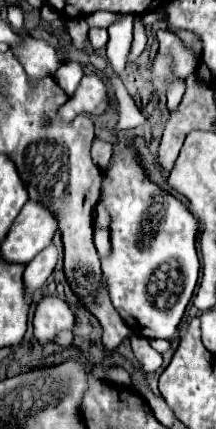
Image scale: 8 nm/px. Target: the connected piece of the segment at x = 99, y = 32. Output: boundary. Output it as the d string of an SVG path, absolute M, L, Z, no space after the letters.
M92 27L90 33L88 33L88 39L90 39L92 49L98 51L98 49L102 49L102 47L106 45L106 41L108 41L108 33L106 33L106 29L102 29L102 27Z

